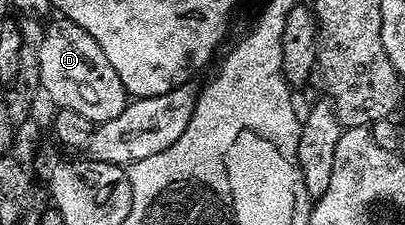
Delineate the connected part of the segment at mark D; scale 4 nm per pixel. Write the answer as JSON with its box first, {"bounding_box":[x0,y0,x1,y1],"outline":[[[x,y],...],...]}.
{"bounding_box":[41,17,129,125],"outline":[[[66,17],[56,20],[46,24],[41,41],[41,87],[53,97],[56,108],[74,109],[96,125],[117,117],[129,102],[117,69],[109,65],[109,57],[101,53],[101,45],[97,45],[81,25]]]}

